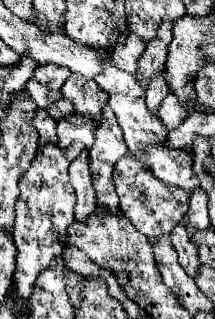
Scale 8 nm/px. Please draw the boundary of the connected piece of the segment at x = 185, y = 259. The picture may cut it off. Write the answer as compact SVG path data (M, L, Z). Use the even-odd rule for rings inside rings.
M185 222L175 224L175 228L171 230L171 242L177 250L179 264L183 266L183 270L189 276L195 276L199 272L199 254L197 254L197 246L193 244L193 240L185 230Z

